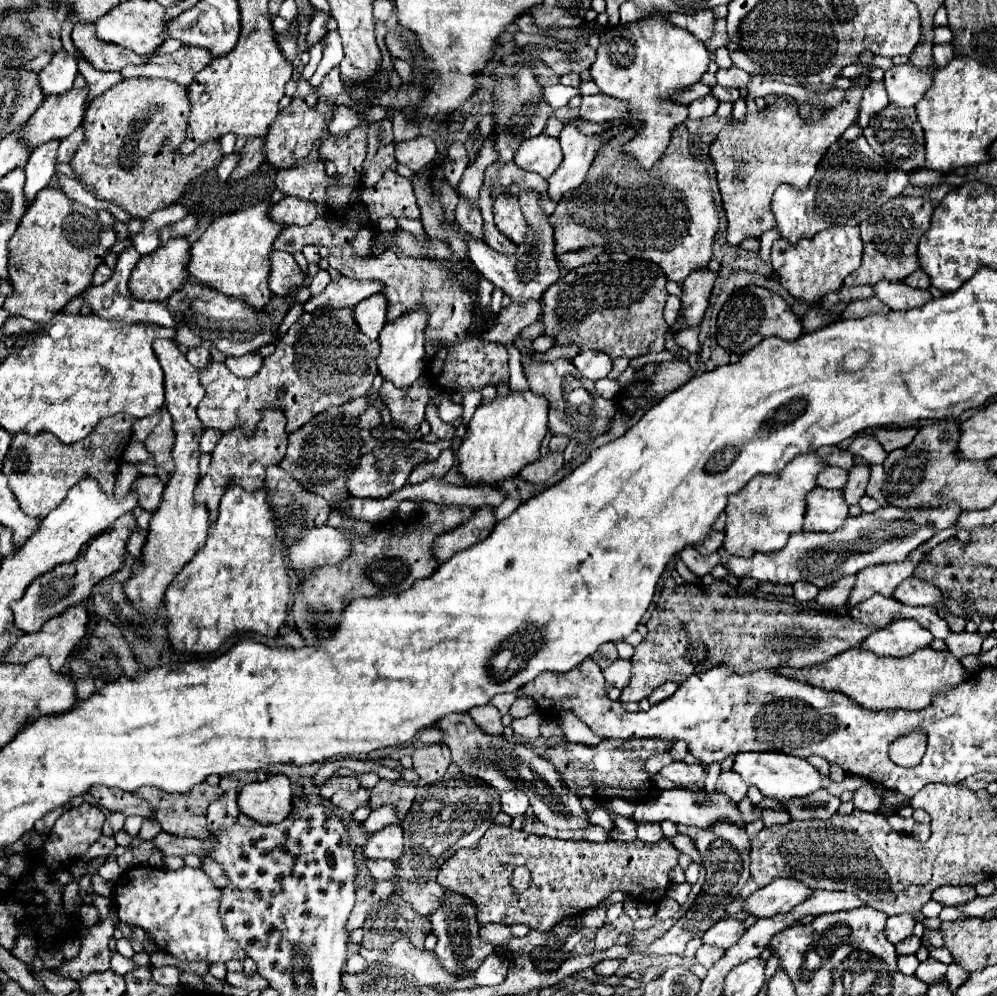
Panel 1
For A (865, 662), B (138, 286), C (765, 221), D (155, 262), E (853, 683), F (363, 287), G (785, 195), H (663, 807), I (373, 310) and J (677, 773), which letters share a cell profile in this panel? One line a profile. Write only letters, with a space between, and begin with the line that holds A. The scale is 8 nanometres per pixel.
A E
B D
C
F
G
H
I
J

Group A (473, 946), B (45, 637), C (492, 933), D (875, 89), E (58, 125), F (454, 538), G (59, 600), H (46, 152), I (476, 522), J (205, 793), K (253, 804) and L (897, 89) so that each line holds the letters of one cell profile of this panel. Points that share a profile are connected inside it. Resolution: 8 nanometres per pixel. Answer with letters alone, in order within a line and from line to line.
A
B
C
D
E
F I
G
H
J
K
L

